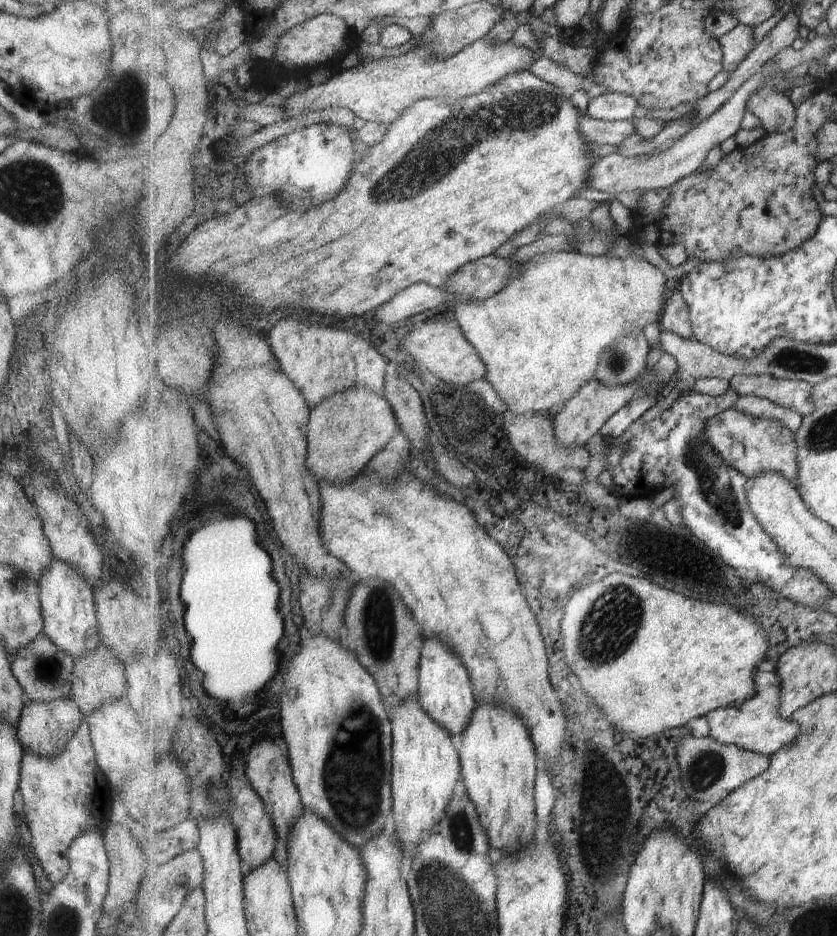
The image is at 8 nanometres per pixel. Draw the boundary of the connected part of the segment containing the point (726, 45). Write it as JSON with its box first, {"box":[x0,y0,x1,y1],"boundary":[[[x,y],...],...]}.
{"box":[720,23,755,72],"boundary":[[[739,23],[731,32],[720,38],[724,52],[724,71],[732,72],[755,48],[753,46],[753,27]]]}

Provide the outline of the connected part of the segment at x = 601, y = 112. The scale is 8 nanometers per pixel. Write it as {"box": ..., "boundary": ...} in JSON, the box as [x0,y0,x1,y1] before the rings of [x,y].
{"box":[588,92,638,121],"boundary":[[[605,92],[605,94],[590,98],[588,113],[593,118],[604,121],[628,121],[635,116],[638,100],[623,93]]]}

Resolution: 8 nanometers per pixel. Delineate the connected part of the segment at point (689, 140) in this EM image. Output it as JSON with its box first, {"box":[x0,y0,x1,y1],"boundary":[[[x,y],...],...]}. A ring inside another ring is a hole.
{"box":[588,64,776,195],"boundary":[[[767,64],[738,90],[722,109],[719,109],[695,129],[690,130],[679,142],[667,150],[640,157],[626,157],[614,150],[605,151],[603,155],[599,154],[599,158],[592,164],[592,170],[588,170],[588,186],[611,195],[619,194],[619,192],[631,192],[637,188],[639,190],[664,189],[693,173],[697,173],[713,147],[723,144],[725,140],[733,138],[739,132],[739,128],[742,128],[750,94],[758,91],[773,73],[776,73],[776,67]]]}

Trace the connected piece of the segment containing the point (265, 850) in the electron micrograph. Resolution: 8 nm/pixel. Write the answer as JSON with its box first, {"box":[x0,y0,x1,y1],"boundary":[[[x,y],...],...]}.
{"box":[232,787,277,874],"boundary":[[[254,787],[243,788],[234,796],[232,823],[236,827],[236,837],[240,850],[240,857],[245,868],[245,874],[260,869],[267,861],[270,861],[276,849],[277,833],[274,822],[267,812],[265,803]]]}

